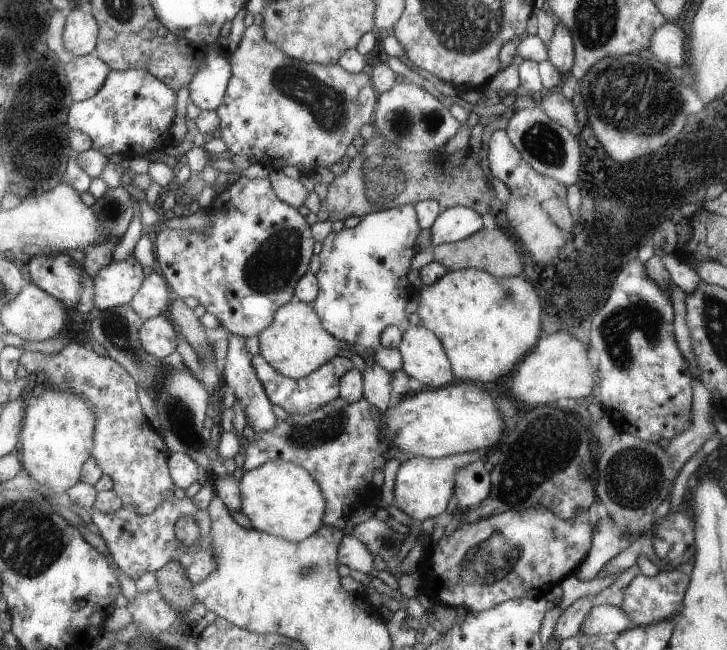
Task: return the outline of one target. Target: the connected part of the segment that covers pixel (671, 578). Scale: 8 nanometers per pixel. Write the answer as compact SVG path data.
M659 571L655 576L638 575L626 590L620 607L636 625L648 626L671 617L676 618L683 609L683 598L691 579L690 574L679 571Z

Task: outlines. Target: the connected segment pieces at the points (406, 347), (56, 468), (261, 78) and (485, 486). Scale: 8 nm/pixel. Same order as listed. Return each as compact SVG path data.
M419 324L406 329L397 348L403 358L402 370L426 388L442 388L454 380L445 346L428 327Z
M46 388L40 395L29 400L26 406L23 433L20 434L19 452L21 464L31 477L42 486L48 486L52 492L62 494L67 492L80 480L82 464L90 458L90 452L95 446L95 426L98 419L89 403L76 397L70 391L61 393L58 388Z
M255 23L248 28L245 28L238 49L231 56L231 78L230 84L227 86L226 96L223 98L223 104L220 105L216 112L221 120L221 139L226 142L228 149L235 154L244 154L249 156L254 162L260 162L264 166L271 169L284 168L288 165L296 166L303 176L313 176L318 168L330 168L332 164L336 164L344 154L346 148L350 146L350 142L354 140L354 136L360 132L360 128L373 120L374 104L376 104L376 92L374 86L370 82L370 76L364 71L352 73L344 70L340 63L336 64L316 64L307 63L300 59L289 57L279 46L276 46L272 41L269 41L264 34L263 28Z
M486 458L471 462L460 470L456 476L456 498L459 511L477 507L488 498L491 487L490 473L484 468Z

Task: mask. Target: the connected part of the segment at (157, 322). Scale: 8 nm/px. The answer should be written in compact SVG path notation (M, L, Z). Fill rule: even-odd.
M160 315L142 323L139 339L143 349L156 360L162 360L176 351L177 334L173 322Z

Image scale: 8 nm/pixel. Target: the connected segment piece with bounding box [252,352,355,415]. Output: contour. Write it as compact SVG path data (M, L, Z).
M258 352L252 357L252 366L254 367L257 377L263 384L265 393L268 395L270 402L280 406L286 412L298 413L305 415L315 411L317 408L336 400L340 397L340 379L346 374L346 371L351 371L355 368L351 358L336 355L332 357L326 365L320 366L314 372L311 372L307 377L293 379L279 373L273 366L267 363L267 360Z

